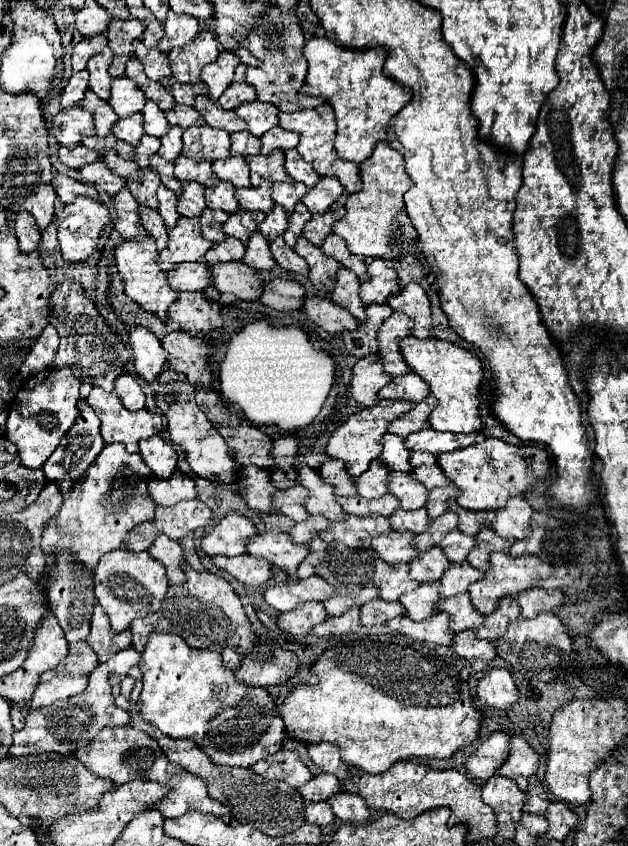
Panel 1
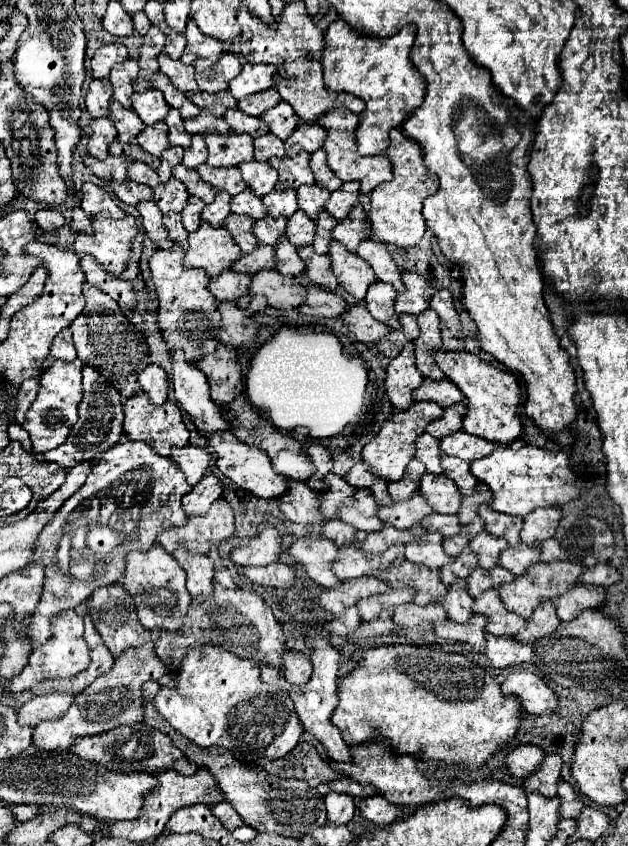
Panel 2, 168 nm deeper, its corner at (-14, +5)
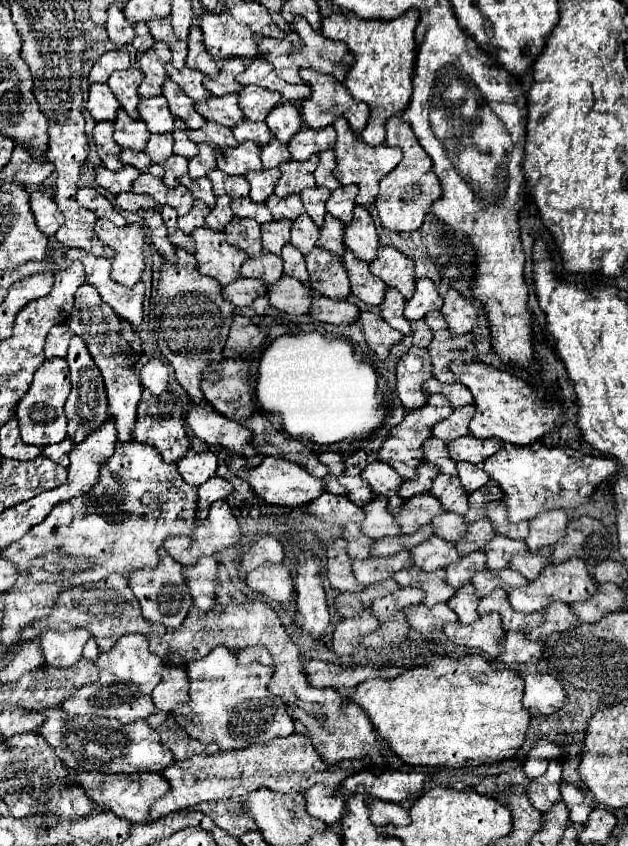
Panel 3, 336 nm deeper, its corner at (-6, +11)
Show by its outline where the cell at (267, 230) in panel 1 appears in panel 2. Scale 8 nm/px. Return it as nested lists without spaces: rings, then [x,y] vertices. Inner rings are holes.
[[[298,211],[298,213],[294,213],[294,217],[288,219],[286,237],[288,237],[288,241],[294,243],[296,247],[312,245],[314,233],[316,233],[316,225],[314,225],[314,221],[312,221],[310,217],[306,217],[306,213]]]

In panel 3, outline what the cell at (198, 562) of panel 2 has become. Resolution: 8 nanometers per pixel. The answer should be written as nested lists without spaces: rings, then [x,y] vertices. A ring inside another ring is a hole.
[[[202,557],[198,563],[182,567],[182,575],[192,593],[194,605],[200,609],[212,609],[216,601],[216,559]]]

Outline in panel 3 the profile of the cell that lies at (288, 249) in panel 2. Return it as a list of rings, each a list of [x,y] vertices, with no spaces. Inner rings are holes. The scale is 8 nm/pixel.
[[[286,243],[282,247],[282,261],[284,261],[284,273],[298,279],[298,281],[308,281],[308,271],[306,271],[306,263],[304,263],[304,255],[292,247],[290,243]]]

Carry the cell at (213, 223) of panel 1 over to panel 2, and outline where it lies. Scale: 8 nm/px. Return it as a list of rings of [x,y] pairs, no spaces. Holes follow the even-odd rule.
[[[230,215],[226,219],[226,229],[230,231],[230,235],[234,237],[236,245],[242,249],[242,253],[252,253],[260,241],[258,237],[254,237],[252,233],[252,227],[254,227],[254,219],[252,217],[246,217],[246,215]]]

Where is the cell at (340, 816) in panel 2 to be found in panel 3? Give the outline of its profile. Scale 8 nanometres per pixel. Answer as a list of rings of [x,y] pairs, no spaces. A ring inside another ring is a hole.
[[[314,785],[306,791],[306,807],[310,815],[324,821],[326,825],[334,825],[344,815],[344,797],[338,787]]]

